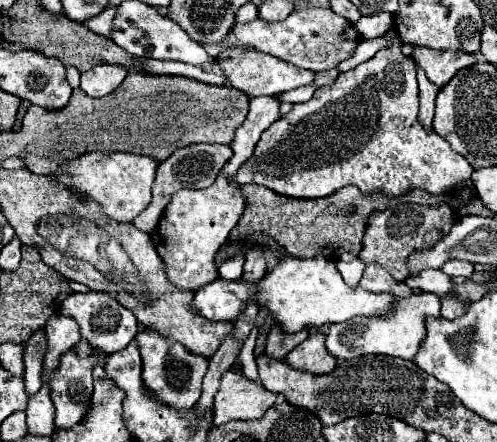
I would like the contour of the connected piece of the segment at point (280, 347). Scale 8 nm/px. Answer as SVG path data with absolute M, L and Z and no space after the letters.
M275 323L273 329L271 329L271 333L267 335L265 353L271 355L271 357L277 357L277 359L285 359L291 349L295 349L301 341L307 339L307 335L309 335L309 329L297 331L297 335L285 335L281 331L281 327L277 327L277 323Z

